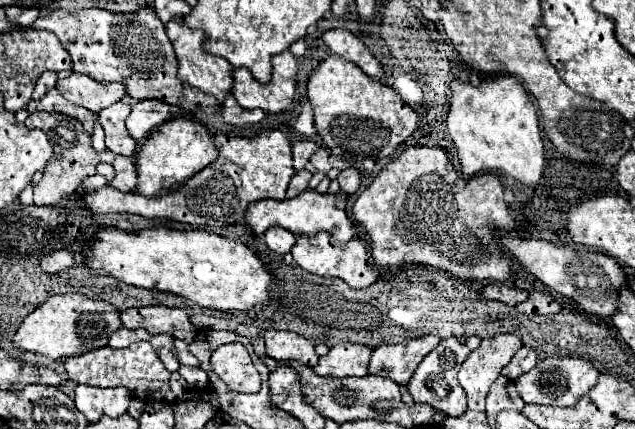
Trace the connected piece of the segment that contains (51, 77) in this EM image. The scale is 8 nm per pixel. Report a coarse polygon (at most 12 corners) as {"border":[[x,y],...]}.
{"border":[[43,72],[39,76],[33,100],[47,94],[57,82],[55,72]]}

